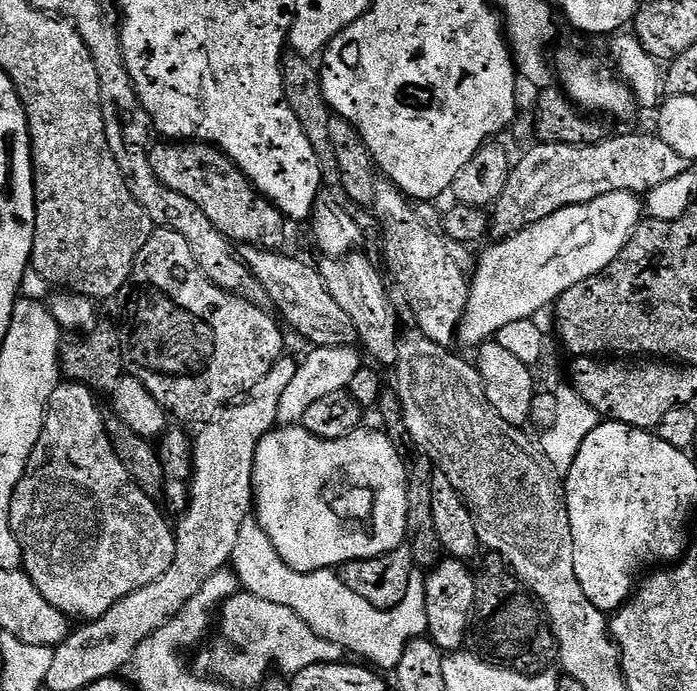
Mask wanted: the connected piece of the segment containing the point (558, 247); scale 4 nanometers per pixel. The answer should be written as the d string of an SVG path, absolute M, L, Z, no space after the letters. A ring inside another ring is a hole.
M630 192L604 194L592 201L560 209L490 245L492 247L483 252L469 283L469 298L457 330L456 338L459 344L461 342L471 350L477 349L481 344L493 339L502 327L512 322L533 319L537 315L536 312L555 305L571 286L604 270L628 244L641 219L638 200L639 197Z

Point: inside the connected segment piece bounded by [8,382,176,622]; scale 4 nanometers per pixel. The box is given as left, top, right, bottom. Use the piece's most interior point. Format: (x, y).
(75, 512)

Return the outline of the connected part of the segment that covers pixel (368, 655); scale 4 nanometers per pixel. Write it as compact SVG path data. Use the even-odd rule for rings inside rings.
M250 518L243 524L230 562L245 591L294 610L319 637L342 646L347 653L354 652L388 672L395 671L405 646L414 638L413 633L406 632L416 624L408 615L407 607L375 608L365 599L358 598L358 594L350 590L337 573L327 569L294 571L282 562L276 547L255 519Z

